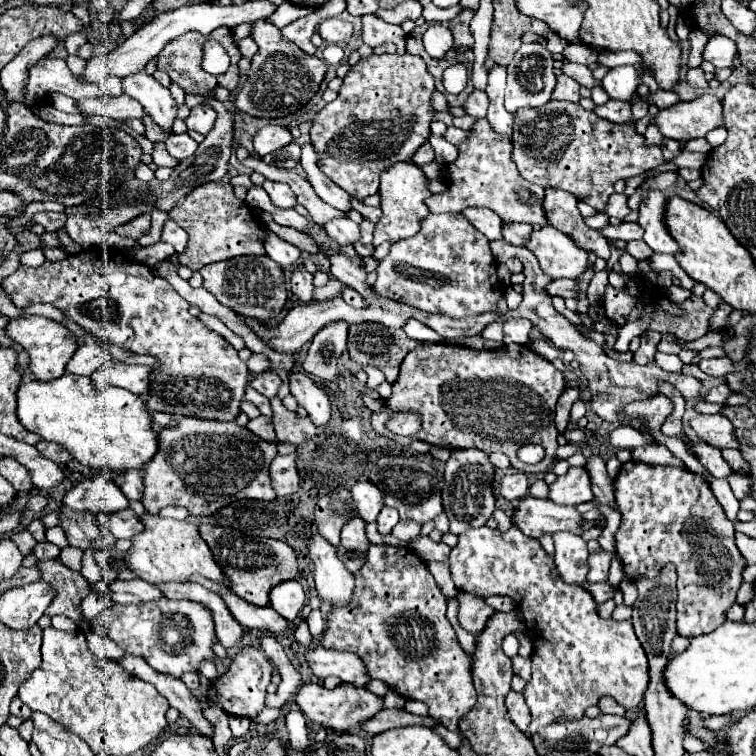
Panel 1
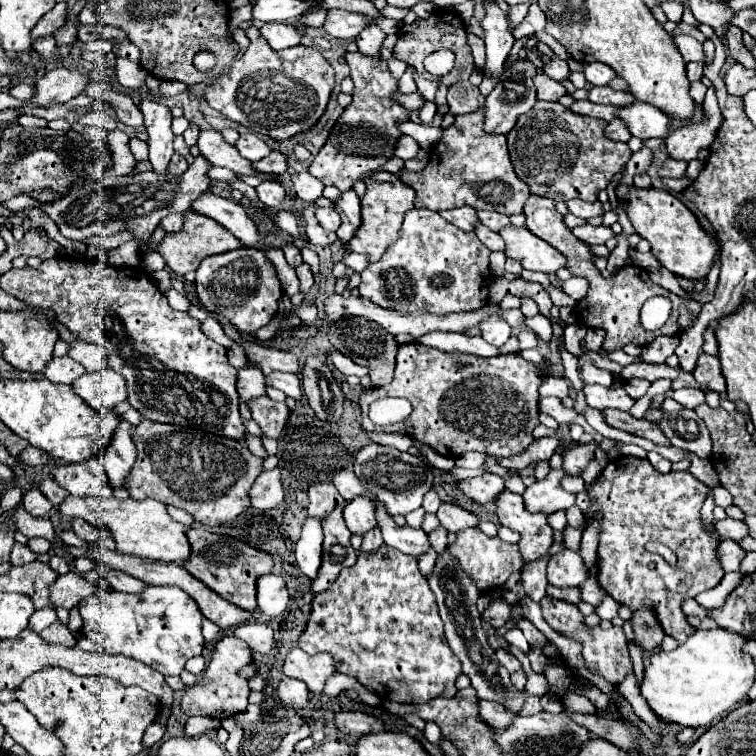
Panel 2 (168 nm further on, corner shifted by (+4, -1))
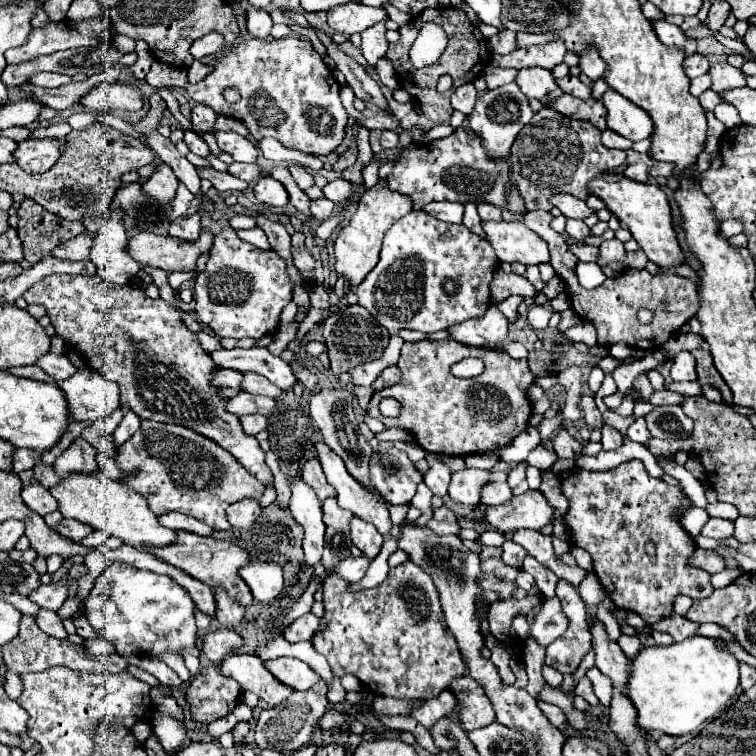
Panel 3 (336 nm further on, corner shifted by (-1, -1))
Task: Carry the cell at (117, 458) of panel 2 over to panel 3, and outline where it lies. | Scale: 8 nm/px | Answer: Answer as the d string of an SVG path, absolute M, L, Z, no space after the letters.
M126 410L122 422L118 424L118 428L116 428L116 432L114 432L114 444L116 444L116 448L118 448L122 442L126 442L138 428L140 428L140 418L138 418L132 410Z

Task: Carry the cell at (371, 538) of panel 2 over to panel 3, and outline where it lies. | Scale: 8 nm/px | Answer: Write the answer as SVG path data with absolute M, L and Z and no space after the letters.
M366 554L358 556L358 558L354 558L354 560L346 558L346 560L342 560L340 564L334 566L334 572L332 572L332 574L338 574L338 576L342 576L344 580L348 580L348 582L354 584L354 582L358 582L358 580L364 578L370 562L372 562L372 558L366 558Z

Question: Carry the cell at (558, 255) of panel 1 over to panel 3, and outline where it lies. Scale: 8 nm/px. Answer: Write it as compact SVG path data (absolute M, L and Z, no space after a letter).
M482 222L482 228L502 262L520 262L526 266L550 262L548 244L522 222Z

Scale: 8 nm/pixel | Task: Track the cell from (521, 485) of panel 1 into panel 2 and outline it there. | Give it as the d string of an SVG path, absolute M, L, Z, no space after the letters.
M484 473L477 478L459 480L457 490L461 490L467 498L471 498L477 504L487 504L503 490L503 480L493 473Z

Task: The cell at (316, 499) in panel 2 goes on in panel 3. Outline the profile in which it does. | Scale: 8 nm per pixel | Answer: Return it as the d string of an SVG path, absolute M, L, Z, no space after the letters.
M308 460L302 468L302 480L316 492L316 496L320 500L326 500L330 496L334 496L334 488L328 484L326 476L324 476L324 470L320 466L318 460Z

